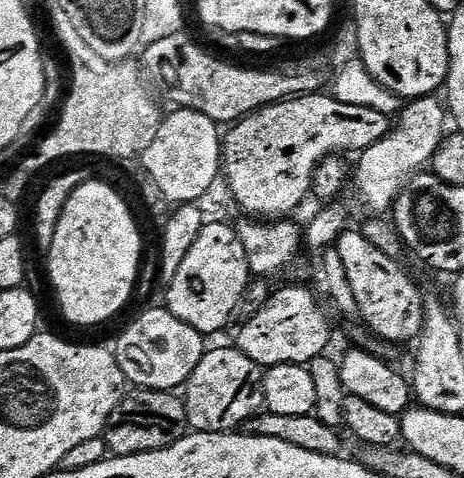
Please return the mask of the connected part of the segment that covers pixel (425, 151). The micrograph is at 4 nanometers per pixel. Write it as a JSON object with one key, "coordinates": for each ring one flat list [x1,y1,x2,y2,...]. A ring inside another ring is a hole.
{"coordinates":[[431,95,428,97,419,97,411,100,410,105,402,113,402,118,396,121,396,128,387,133,384,139,380,139,375,145,369,145,368,148,361,150,360,156,362,157,358,161,358,169,356,165,356,177,358,173,358,189,362,192,362,197,371,205,374,209,386,209,389,210,394,204,394,199,398,195,399,189,402,188,404,182,415,171,421,170,422,165,425,163,433,162,434,152,443,143,444,132,442,128,445,127,446,121,448,125,448,109,441,100,438,102,437,96]]}

